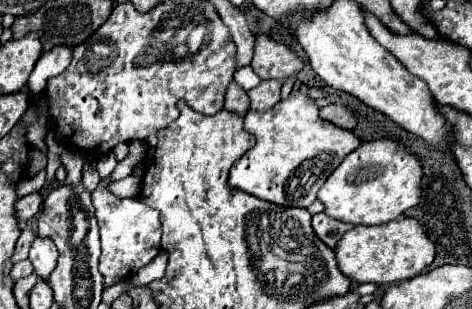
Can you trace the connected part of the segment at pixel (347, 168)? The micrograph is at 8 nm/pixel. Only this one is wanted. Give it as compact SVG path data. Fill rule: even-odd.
M373 140L361 144L345 156L319 188L317 198L325 204L325 214L349 224L385 224L419 204L421 164L393 140Z

